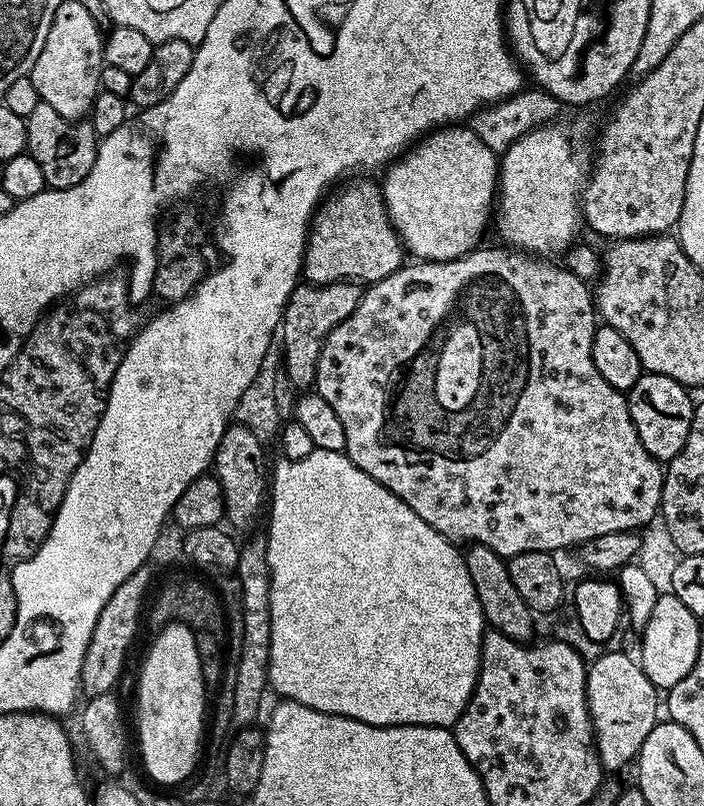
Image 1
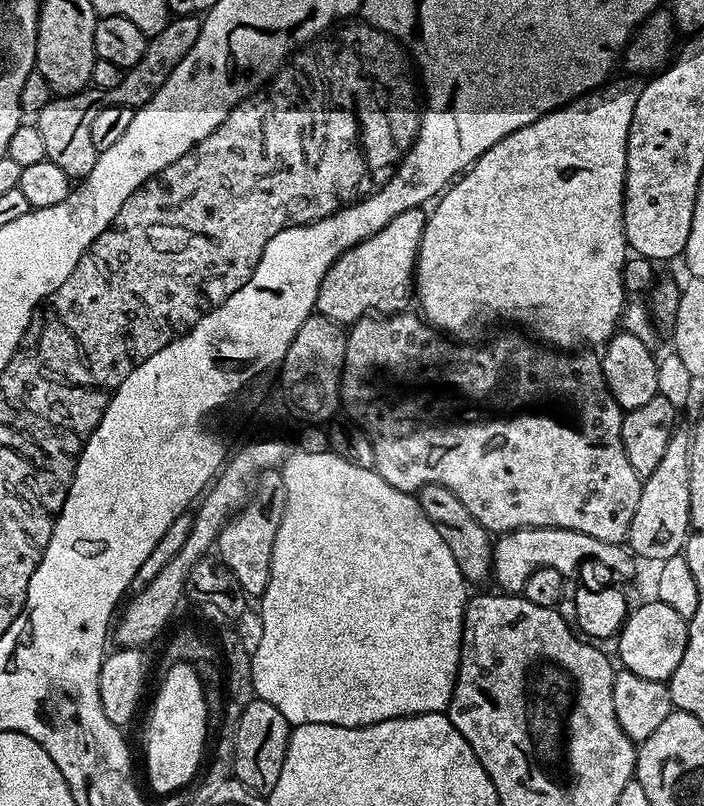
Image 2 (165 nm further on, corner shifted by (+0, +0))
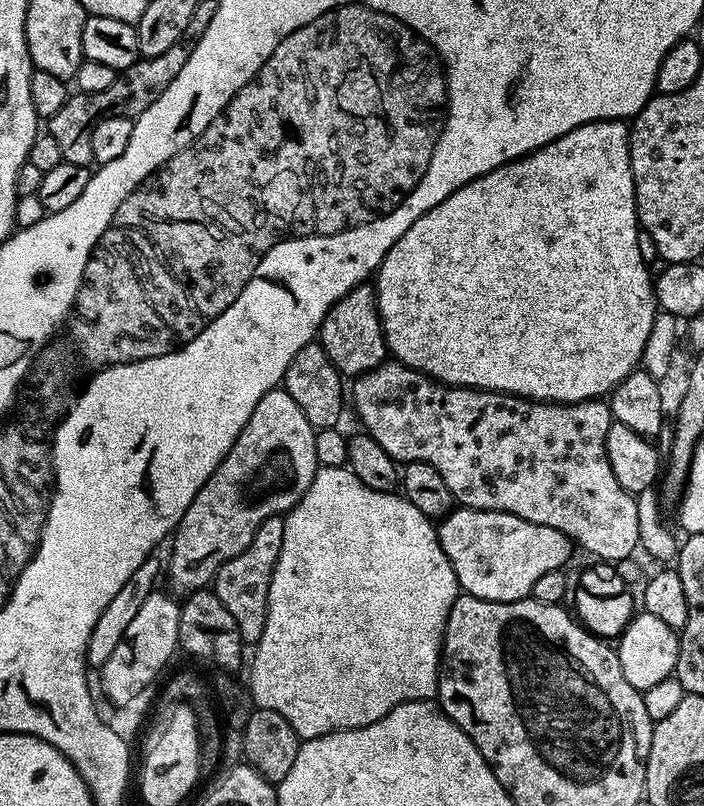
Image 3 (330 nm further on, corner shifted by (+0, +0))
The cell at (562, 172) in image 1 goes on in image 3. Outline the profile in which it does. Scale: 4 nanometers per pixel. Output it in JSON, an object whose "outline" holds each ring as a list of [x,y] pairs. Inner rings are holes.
{"outline":[[[595,120],[562,134],[554,142],[542,146],[537,152],[520,156],[516,160],[474,178],[466,186],[454,190],[438,206],[426,214],[394,242],[374,276],[376,305],[384,327],[384,343],[399,363],[425,372],[441,384],[458,388],[478,388],[486,392],[508,392],[512,396],[525,396],[527,400],[542,400],[553,404],[577,404],[583,400],[607,397],[631,372],[641,367],[642,350],[658,311],[654,276],[648,273],[644,252],[640,249],[642,229],[636,218],[636,187],[632,177],[629,125],[623,120]]]}

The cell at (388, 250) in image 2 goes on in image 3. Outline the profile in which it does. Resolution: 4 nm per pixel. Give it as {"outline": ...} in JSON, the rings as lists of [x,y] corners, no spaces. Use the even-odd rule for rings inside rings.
{"outline":[[[371,283],[356,285],[342,299],[334,302],[334,306],[330,306],[318,333],[318,342],[344,378],[358,377],[389,359],[384,327],[376,305],[376,290]]]}

